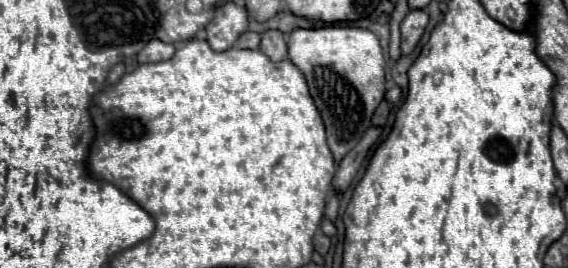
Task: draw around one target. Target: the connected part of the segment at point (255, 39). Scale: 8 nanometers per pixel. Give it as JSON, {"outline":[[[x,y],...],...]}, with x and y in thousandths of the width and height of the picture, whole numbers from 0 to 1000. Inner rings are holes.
{"outline":[[[447,116],[426,123],[415,153],[415,175],[426,175],[426,183],[454,183],[454,168],[458,168],[458,131]]]}

